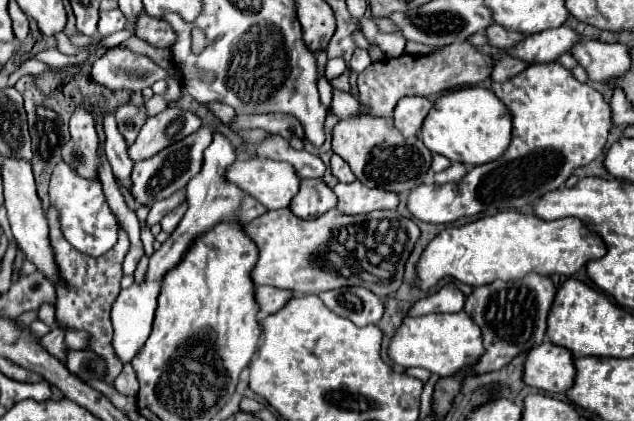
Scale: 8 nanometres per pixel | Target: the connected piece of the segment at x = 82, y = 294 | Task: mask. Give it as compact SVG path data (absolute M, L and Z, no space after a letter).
M49 207L47 221L49 221L49 237L51 237L51 243L53 243L53 253L55 253L55 259L57 259L57 271L61 271L61 287L55 287L55 293L57 293L55 323L61 329L67 327L67 329L77 329L77 331L91 333L93 351L107 361L105 383L113 383L113 379L121 373L123 365L115 357L113 347L111 347L113 327L111 327L109 311L111 311L111 305L113 305L113 301L117 299L117 295L121 291L121 285L119 285L121 277L123 277L121 263L123 263L123 259L129 251L129 237L125 233L125 229L119 225L117 245L101 257L87 257L87 255L81 255L79 251L75 251L67 243L67 239L63 237L61 227L59 227L59 211L55 207Z

